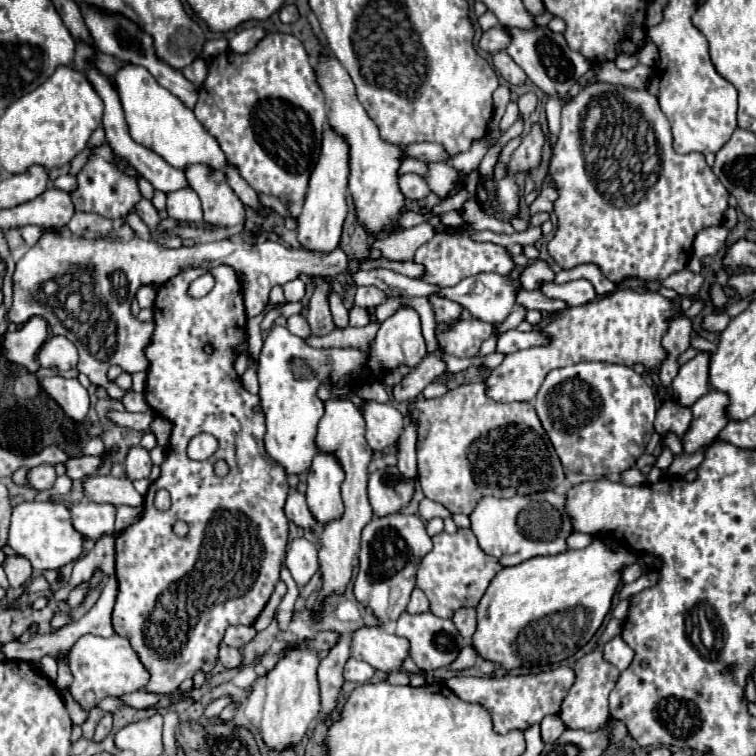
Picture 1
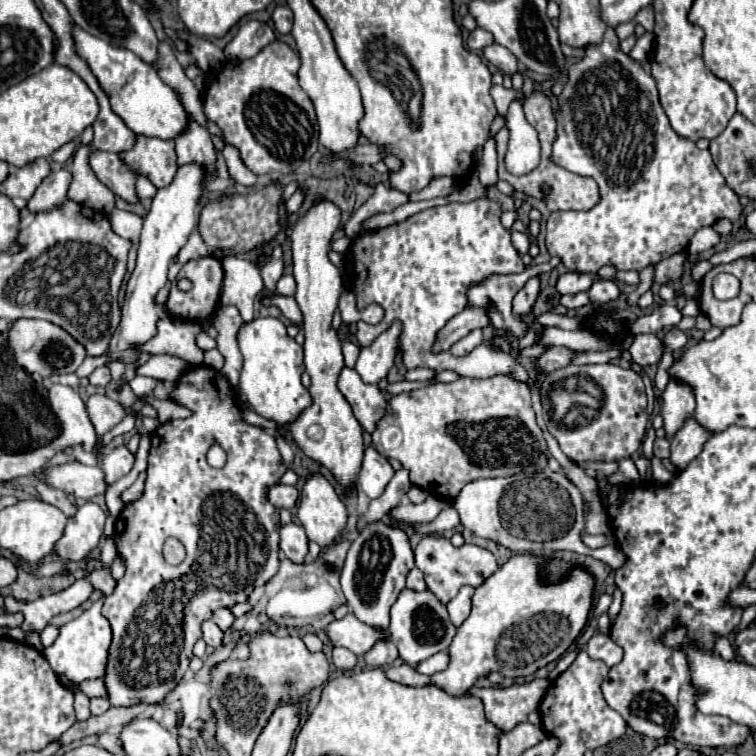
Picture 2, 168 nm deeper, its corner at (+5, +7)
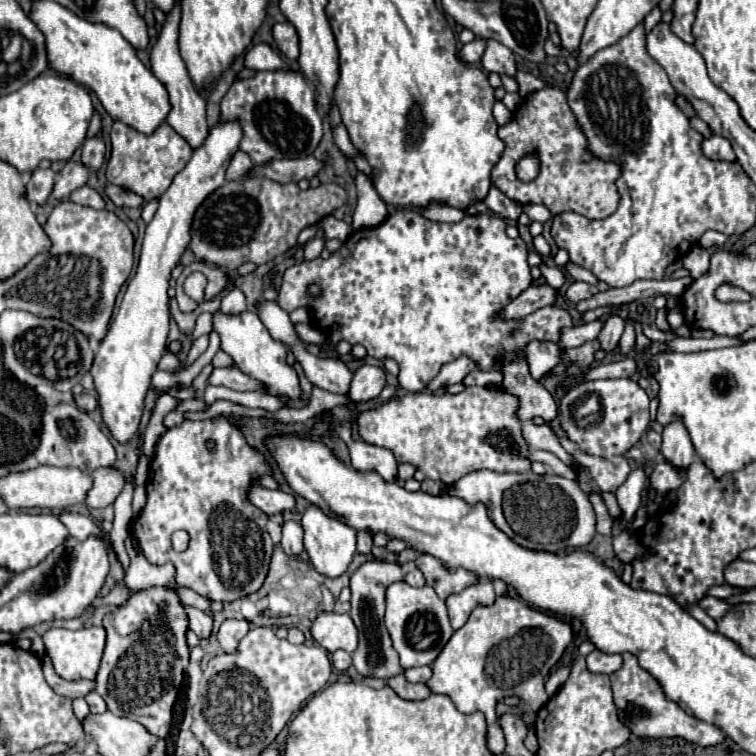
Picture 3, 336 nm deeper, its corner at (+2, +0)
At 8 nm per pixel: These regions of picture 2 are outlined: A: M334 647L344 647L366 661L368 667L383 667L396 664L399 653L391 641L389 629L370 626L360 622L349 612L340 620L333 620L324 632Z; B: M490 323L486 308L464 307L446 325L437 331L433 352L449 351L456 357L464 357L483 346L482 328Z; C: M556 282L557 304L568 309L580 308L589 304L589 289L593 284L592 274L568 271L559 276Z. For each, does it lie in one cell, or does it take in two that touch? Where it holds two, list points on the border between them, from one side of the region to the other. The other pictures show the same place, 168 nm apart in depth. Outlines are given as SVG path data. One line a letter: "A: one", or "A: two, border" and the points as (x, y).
A: two, border (390, 641), (379, 640), (363, 658)
B: two, border (481, 329), (474, 328), (470, 330), (449, 351)
C: two, border (587, 292), (579, 291), (577, 293), (560, 295)

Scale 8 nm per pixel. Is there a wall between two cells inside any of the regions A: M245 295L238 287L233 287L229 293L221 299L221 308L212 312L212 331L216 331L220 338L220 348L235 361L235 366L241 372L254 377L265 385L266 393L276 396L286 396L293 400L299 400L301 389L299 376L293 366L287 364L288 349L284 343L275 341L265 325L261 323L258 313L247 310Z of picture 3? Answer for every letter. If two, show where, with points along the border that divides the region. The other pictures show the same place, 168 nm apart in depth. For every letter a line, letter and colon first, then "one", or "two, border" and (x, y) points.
A: two, border (220, 310), (230, 314), (246, 310)

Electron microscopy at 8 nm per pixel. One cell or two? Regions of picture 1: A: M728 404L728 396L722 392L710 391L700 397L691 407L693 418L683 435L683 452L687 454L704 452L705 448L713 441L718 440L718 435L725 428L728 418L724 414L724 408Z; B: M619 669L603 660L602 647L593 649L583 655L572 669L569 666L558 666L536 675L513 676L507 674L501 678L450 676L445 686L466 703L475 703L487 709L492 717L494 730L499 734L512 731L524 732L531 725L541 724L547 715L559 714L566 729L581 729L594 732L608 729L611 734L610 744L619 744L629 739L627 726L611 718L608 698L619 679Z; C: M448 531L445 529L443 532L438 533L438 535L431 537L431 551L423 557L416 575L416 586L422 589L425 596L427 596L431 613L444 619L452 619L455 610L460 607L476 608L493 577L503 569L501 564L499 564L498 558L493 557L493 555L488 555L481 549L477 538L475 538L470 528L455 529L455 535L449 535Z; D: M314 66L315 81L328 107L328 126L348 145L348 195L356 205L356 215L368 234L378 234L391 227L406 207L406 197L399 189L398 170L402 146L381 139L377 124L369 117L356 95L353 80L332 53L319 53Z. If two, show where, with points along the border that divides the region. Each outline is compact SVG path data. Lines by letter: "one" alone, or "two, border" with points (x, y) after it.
A: one
B: two, border (574, 668), (574, 680), (560, 702), (558, 713)
C: one
D: one

